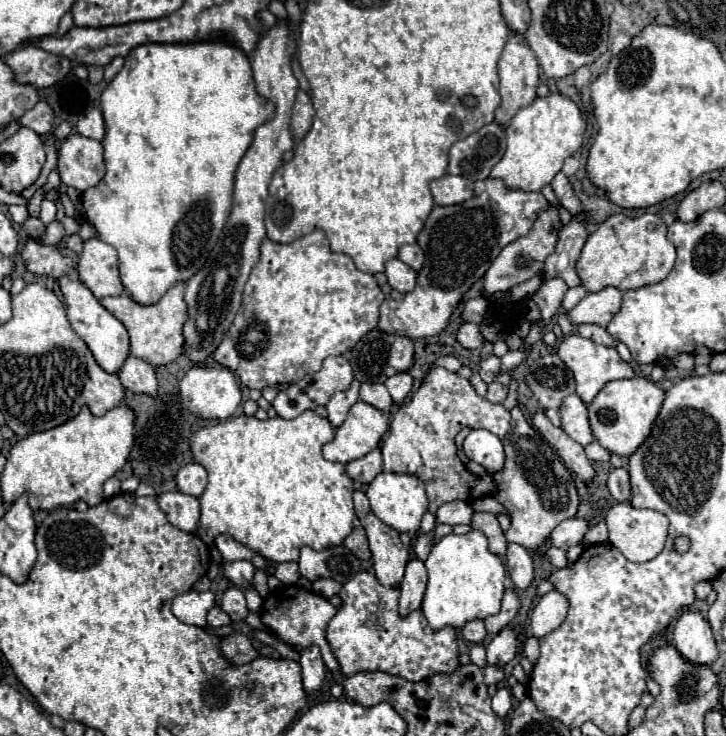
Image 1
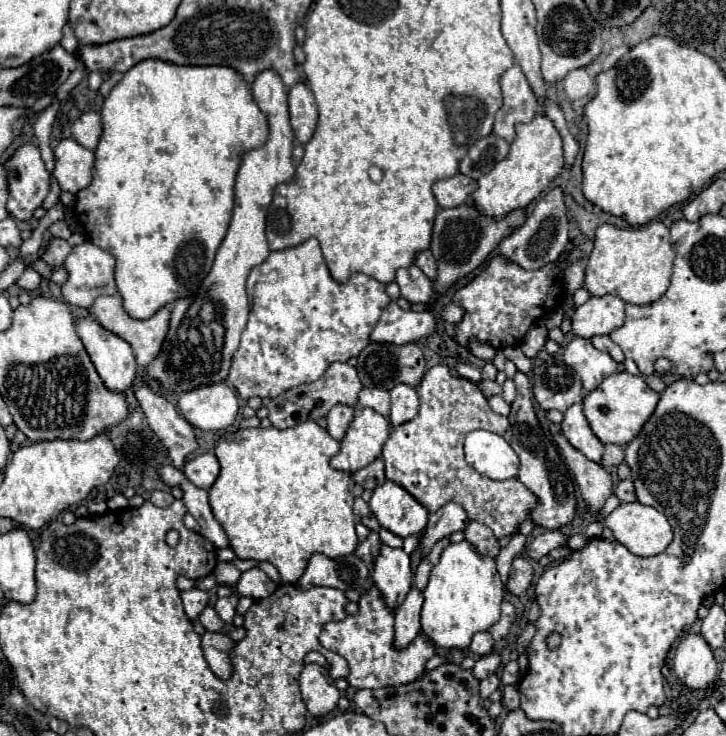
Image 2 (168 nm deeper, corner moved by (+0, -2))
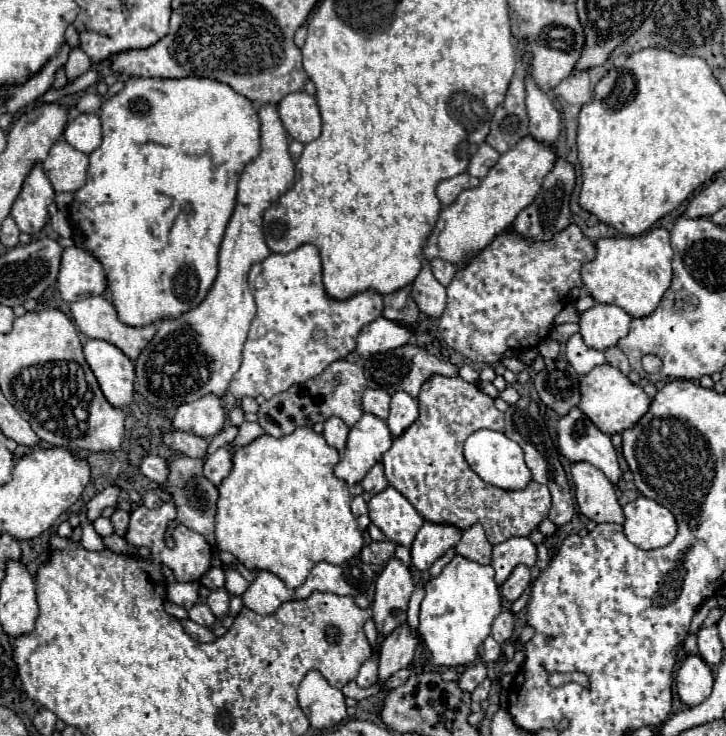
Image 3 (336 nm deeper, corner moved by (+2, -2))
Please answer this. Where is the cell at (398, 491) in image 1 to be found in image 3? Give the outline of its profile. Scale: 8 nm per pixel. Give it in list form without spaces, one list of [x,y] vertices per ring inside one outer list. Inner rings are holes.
[[[394,487],[376,493],[368,503],[370,521],[396,545],[410,547],[418,529],[424,525],[420,513]]]

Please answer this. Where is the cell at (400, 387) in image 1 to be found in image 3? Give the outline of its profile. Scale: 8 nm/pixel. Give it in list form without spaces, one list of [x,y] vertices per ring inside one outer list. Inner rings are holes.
[[[404,391],[394,393],[390,403],[390,417],[386,421],[392,431],[392,437],[400,437],[416,419],[418,419],[418,403]]]

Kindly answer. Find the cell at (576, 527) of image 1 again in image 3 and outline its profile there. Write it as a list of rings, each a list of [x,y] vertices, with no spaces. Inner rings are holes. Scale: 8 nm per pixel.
[[[512,537],[494,545],[492,567],[496,571],[496,583],[502,585],[516,565],[532,567],[536,563],[536,545],[528,537]]]

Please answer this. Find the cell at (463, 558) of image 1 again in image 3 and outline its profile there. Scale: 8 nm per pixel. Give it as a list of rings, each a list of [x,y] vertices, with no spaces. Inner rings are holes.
[[[454,557],[438,577],[432,577],[420,605],[420,637],[436,667],[464,667],[476,661],[478,645],[490,635],[492,621],[502,611],[500,591],[494,583],[494,569],[464,557]]]

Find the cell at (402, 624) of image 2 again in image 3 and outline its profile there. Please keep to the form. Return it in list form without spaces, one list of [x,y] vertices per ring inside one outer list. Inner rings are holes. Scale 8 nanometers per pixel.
[[[400,625],[390,637],[384,639],[380,659],[378,659],[378,681],[384,685],[396,671],[408,667],[414,657],[418,639],[410,635],[406,625]]]

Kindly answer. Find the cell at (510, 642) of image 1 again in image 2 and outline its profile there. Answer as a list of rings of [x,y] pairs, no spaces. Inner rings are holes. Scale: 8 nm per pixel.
[[[488,653],[488,655],[480,657],[474,665],[474,677],[476,679],[486,679],[488,675],[496,673],[496,669],[500,667],[500,661],[502,661],[502,657],[498,653]]]

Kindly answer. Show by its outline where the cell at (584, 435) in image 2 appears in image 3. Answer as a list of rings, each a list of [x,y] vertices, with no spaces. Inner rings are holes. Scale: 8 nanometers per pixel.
[[[572,409],[568,415],[564,415],[560,421],[558,421],[558,449],[560,453],[570,461],[570,463],[580,463],[580,461],[586,461],[590,465],[594,465],[596,469],[600,469],[610,481],[612,485],[616,487],[618,495],[620,495],[620,489],[618,489],[618,481],[622,479],[622,469],[618,465],[618,455],[616,455],[616,449],[610,441],[610,435],[602,433],[580,409]]]

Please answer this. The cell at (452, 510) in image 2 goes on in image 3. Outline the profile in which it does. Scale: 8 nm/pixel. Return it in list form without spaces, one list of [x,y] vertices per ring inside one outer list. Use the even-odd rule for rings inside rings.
[[[426,521],[412,543],[412,565],[418,571],[428,571],[436,559],[458,545],[458,537],[462,537],[462,533],[456,527]]]

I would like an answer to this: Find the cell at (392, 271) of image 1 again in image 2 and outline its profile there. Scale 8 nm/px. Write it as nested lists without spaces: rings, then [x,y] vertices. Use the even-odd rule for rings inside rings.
[[[416,265],[398,269],[396,283],[400,287],[400,295],[410,303],[432,303],[434,301],[432,281]]]

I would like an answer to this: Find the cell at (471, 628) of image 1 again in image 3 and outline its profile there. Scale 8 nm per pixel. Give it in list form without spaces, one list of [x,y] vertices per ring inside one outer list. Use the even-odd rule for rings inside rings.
[[[488,637],[488,639],[482,643],[482,647],[480,647],[480,659],[482,659],[484,663],[496,661],[496,659],[500,657],[500,653],[502,653],[502,649],[500,649],[500,645],[494,641],[494,637]]]

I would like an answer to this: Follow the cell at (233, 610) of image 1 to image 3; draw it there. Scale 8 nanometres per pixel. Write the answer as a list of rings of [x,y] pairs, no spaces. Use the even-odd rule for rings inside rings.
[[[216,589],[208,595],[208,607],[216,617],[224,617],[228,613],[230,605],[230,593],[226,589]]]

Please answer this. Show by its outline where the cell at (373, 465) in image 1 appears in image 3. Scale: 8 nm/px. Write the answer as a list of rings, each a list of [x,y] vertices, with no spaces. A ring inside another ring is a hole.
[[[376,463],[368,471],[368,475],[362,479],[362,487],[370,495],[376,495],[376,493],[380,493],[380,491],[384,491],[388,487],[388,481],[386,481],[386,475],[384,475],[384,465],[382,463]]]

